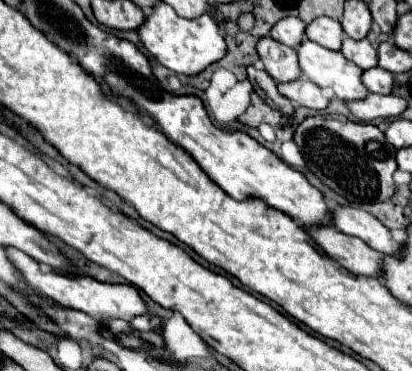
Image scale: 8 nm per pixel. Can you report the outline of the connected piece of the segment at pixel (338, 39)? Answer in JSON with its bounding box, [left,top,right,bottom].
[307,17,343,51]

